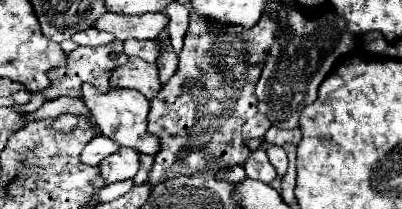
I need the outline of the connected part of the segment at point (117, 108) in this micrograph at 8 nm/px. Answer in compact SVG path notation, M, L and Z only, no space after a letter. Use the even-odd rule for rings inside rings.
M83 83L83 101L85 101L87 109L91 111L93 119L97 121L101 133L105 137L117 141L121 147L133 147L139 153L149 153L149 155L155 155L161 149L157 137L147 133L149 101L139 91L109 87L109 91L103 93L103 91L97 91L97 87L93 87L91 83Z

